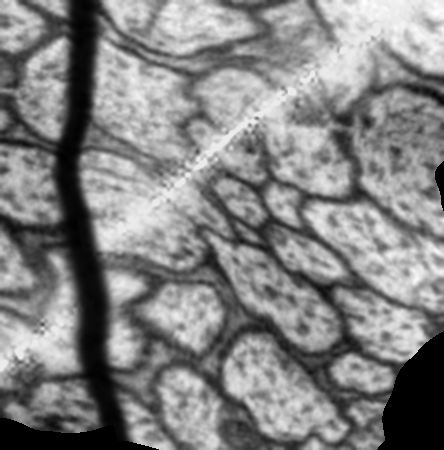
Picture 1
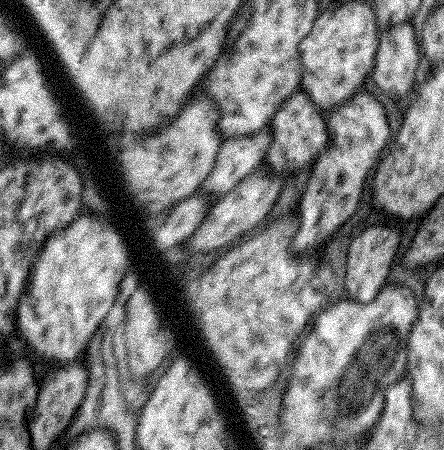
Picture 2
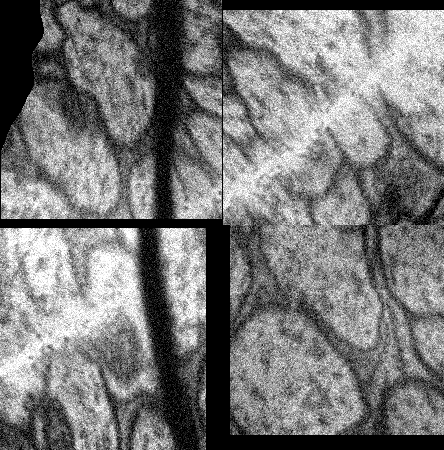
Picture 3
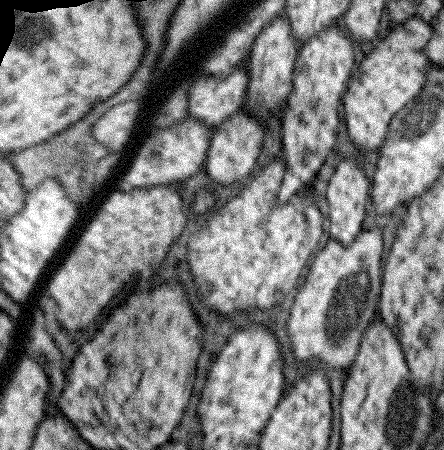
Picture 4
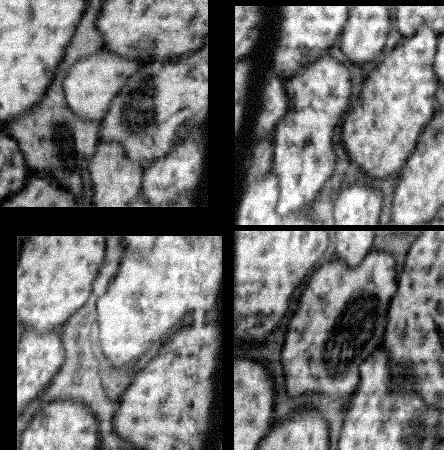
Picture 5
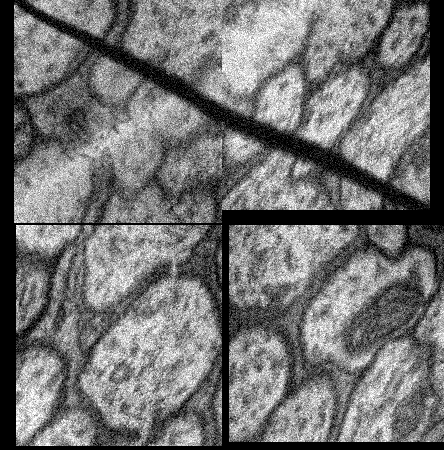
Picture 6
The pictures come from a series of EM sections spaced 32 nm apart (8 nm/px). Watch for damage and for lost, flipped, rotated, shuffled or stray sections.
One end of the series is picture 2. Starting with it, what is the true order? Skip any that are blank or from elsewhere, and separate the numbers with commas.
2, 5, 6, 3, 1, 4

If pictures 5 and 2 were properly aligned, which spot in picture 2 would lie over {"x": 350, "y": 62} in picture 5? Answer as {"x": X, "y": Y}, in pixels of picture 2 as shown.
{"x": 386, "y": 97}

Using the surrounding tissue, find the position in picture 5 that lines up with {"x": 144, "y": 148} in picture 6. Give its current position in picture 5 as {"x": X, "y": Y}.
{"x": 125, "y": 168}

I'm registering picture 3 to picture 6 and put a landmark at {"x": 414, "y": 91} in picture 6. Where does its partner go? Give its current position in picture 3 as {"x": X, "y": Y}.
{"x": 98, "y": 45}

